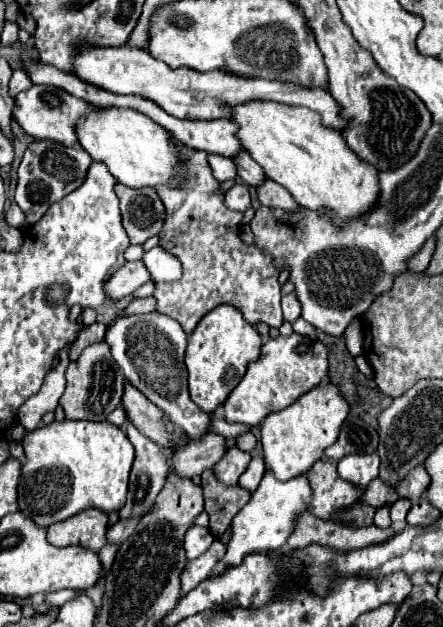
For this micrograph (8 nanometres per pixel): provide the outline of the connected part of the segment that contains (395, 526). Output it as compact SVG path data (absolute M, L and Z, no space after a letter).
M398 498L394 504L392 504L392 530L400 530L404 524L406 524L406 514L408 510L412 508L412 502L408 498Z

